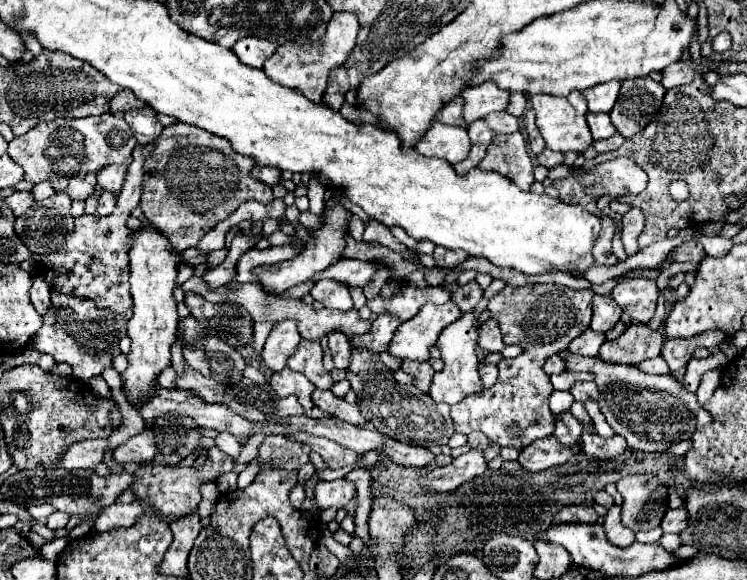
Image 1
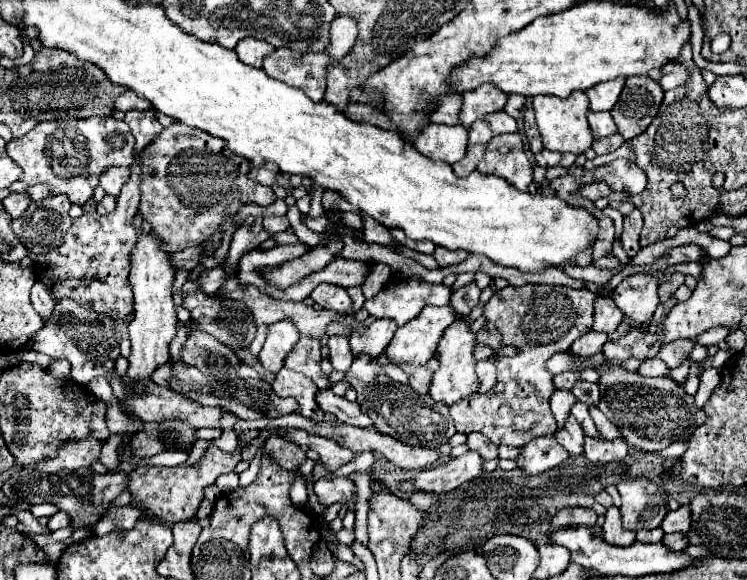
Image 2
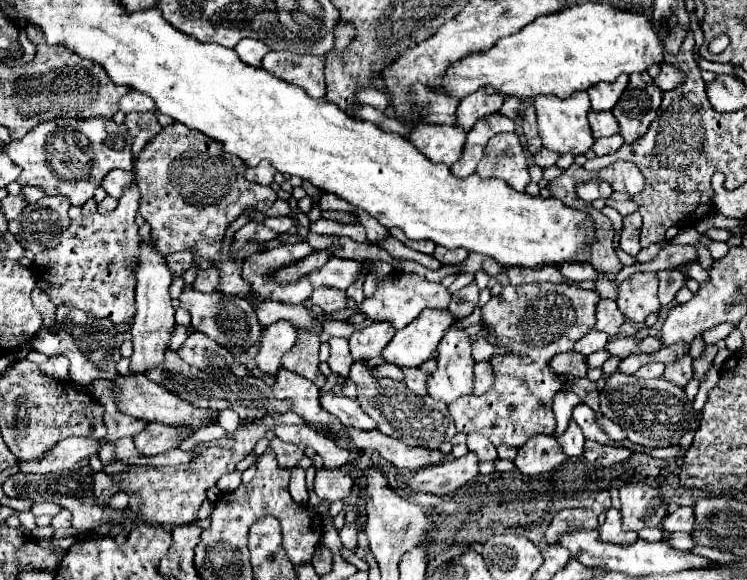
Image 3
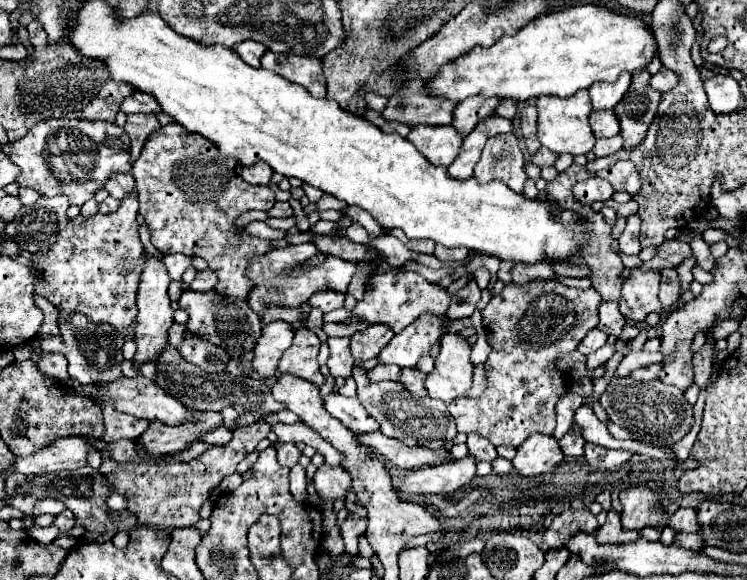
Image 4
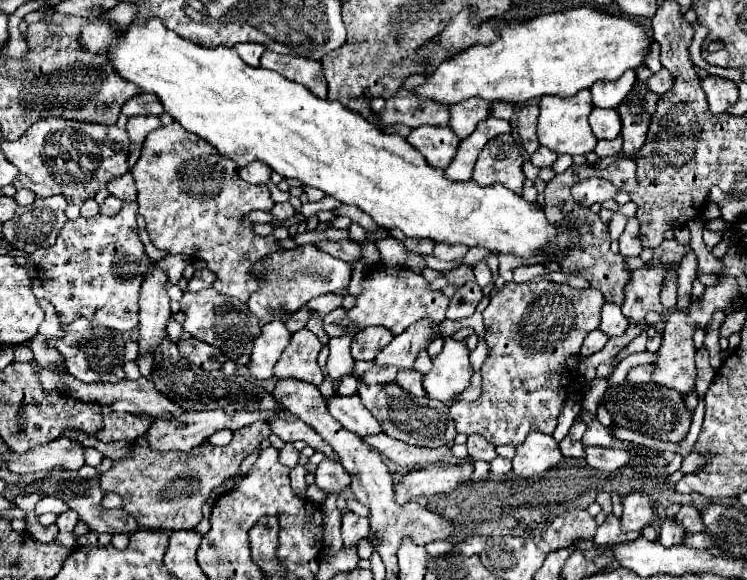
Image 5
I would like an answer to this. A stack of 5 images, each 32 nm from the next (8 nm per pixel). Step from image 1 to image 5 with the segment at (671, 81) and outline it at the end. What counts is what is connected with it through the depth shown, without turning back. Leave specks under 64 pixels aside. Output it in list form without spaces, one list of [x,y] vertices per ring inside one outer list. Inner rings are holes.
[[[662,68],[658,74],[652,74],[646,84],[648,84],[648,86],[646,86],[648,90],[652,90],[652,92],[658,94],[658,96],[662,96],[664,92],[668,92],[668,88],[672,88],[674,80],[672,80],[672,74],[670,74],[666,68]]]

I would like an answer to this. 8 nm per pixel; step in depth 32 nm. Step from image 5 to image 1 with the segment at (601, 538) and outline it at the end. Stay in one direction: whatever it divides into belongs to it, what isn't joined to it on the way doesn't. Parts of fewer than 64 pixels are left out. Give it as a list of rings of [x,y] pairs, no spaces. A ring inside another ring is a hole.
[[[620,506],[608,508],[608,514],[606,514],[602,526],[604,526],[608,542],[612,542],[612,544],[616,544],[620,548],[624,548],[624,546],[634,542],[634,532],[624,528],[622,522],[620,522]]]

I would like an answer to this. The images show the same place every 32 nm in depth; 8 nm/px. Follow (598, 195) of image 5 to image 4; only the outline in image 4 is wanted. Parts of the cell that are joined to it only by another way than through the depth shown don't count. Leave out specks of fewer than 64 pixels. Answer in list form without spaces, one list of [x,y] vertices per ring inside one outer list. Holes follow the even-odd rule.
[[[588,178],[584,182],[578,182],[572,188],[574,198],[586,206],[590,206],[592,202],[604,202],[608,198],[612,198],[614,188],[610,184],[606,184],[606,180],[602,178]]]

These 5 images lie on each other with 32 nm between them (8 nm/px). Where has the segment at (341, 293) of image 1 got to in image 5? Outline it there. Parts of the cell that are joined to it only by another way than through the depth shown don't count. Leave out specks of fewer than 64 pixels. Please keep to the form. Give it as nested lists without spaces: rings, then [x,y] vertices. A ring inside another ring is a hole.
[[[328,294],[328,296],[316,296],[308,302],[308,310],[310,314],[316,314],[318,318],[324,318],[326,314],[330,314],[332,310],[342,306],[342,298],[336,294]]]

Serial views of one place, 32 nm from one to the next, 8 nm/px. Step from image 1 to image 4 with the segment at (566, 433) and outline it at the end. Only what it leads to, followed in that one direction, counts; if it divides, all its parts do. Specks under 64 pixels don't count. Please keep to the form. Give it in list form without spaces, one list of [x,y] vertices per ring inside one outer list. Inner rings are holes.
[[[572,430],[560,440],[560,448],[564,456],[582,456],[584,454],[584,440],[582,436],[576,436]]]

